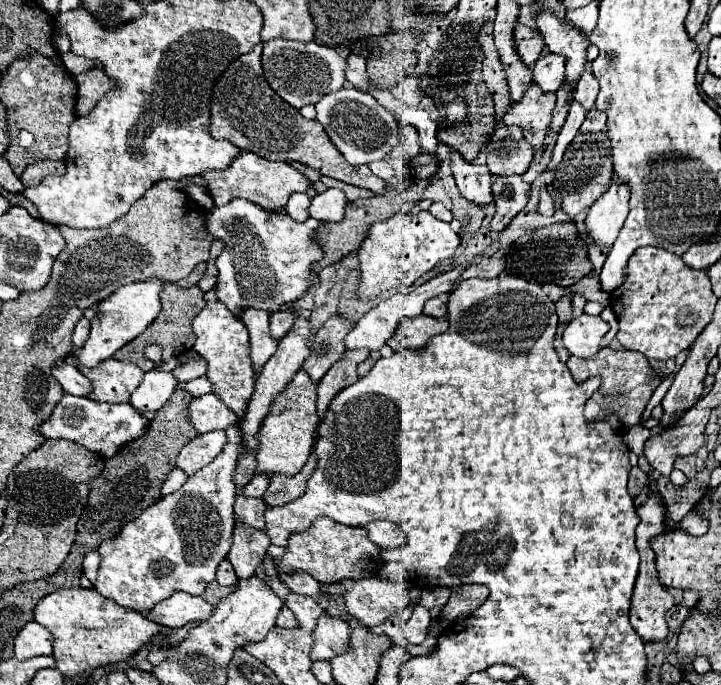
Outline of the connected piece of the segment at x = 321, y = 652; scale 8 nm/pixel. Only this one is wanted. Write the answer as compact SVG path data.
M323 614L317 620L317 628L313 630L313 646L311 660L331 660L349 650L351 628L345 620Z

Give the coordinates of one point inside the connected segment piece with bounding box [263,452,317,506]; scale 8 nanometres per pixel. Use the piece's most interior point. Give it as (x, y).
(283, 489)

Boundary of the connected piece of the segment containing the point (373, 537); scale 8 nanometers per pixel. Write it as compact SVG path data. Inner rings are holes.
M375 520L367 526L369 530L369 540L375 542L377 546L381 546L383 550L389 550L389 548L397 548L401 544L407 542L405 534L399 530L397 524L393 522L383 522L383 520Z

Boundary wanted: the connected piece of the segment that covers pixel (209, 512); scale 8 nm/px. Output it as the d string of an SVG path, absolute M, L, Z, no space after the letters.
M241 424L229 426L227 446L211 464L193 474L181 490L169 494L143 510L143 514L131 520L111 540L101 542L97 552L101 554L99 574L95 590L103 596L119 602L119 606L147 612L173 592L187 592L201 596L209 582L215 580L215 572L221 560L225 560L231 548L231 534L235 528L233 504L237 488L233 486L233 466L241 454Z

